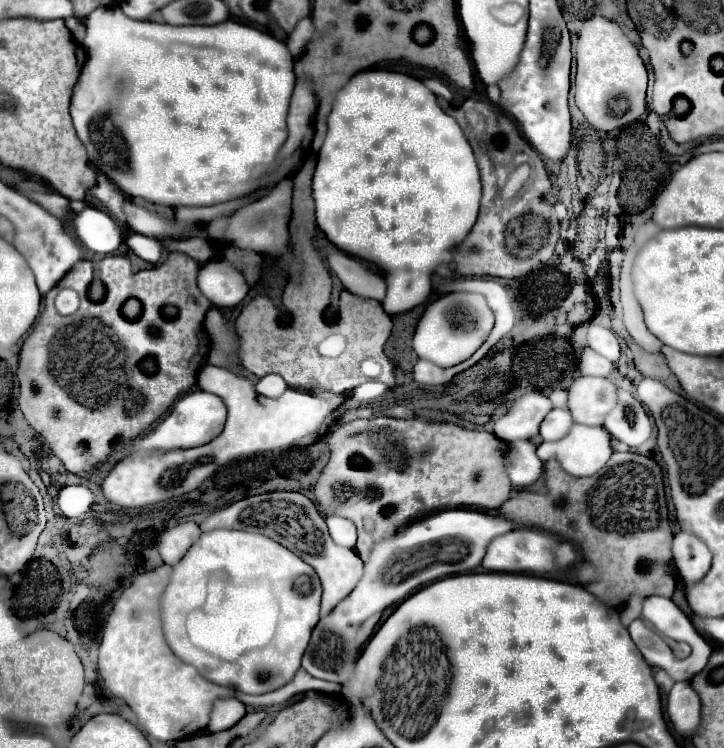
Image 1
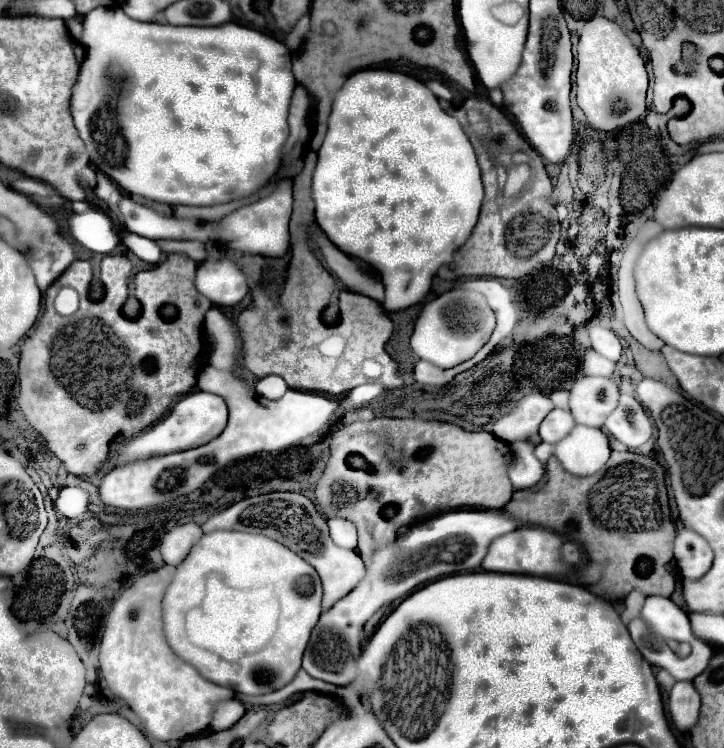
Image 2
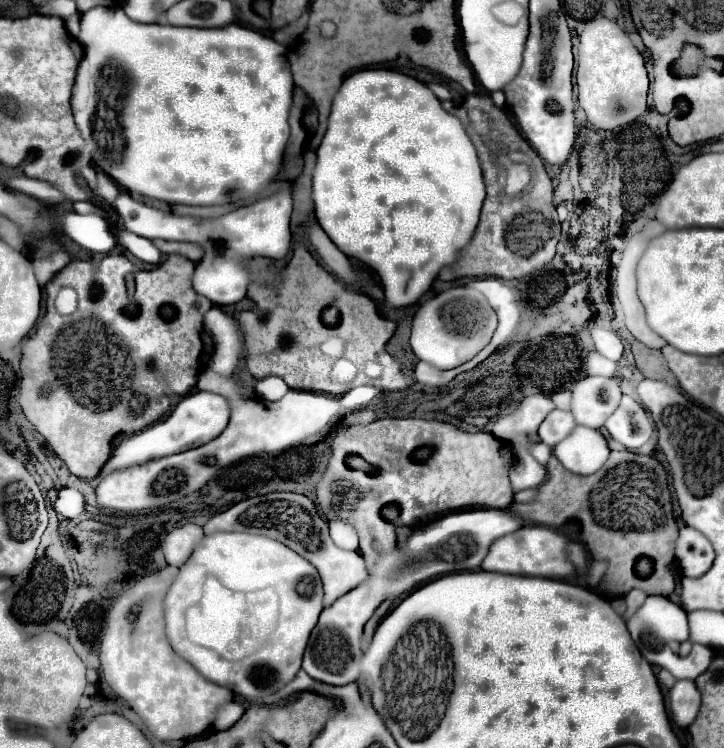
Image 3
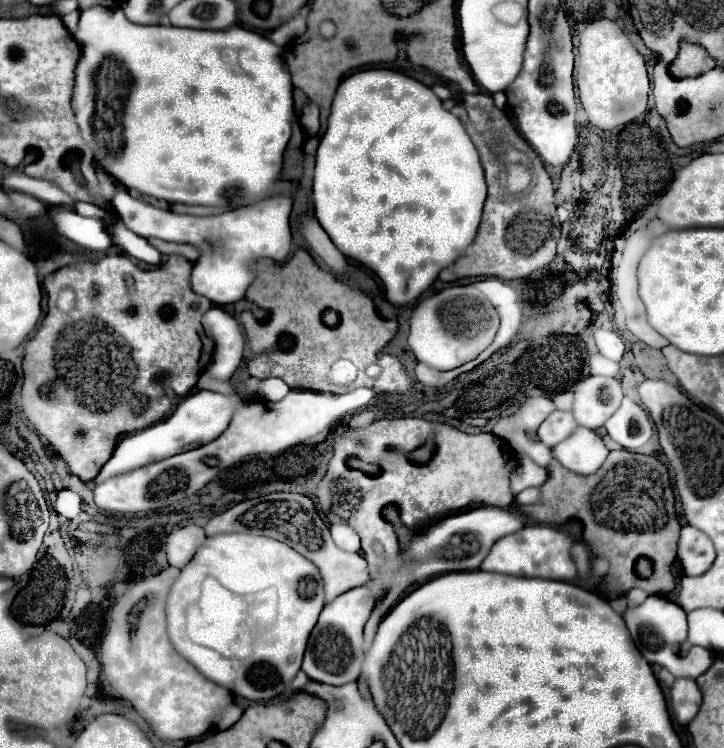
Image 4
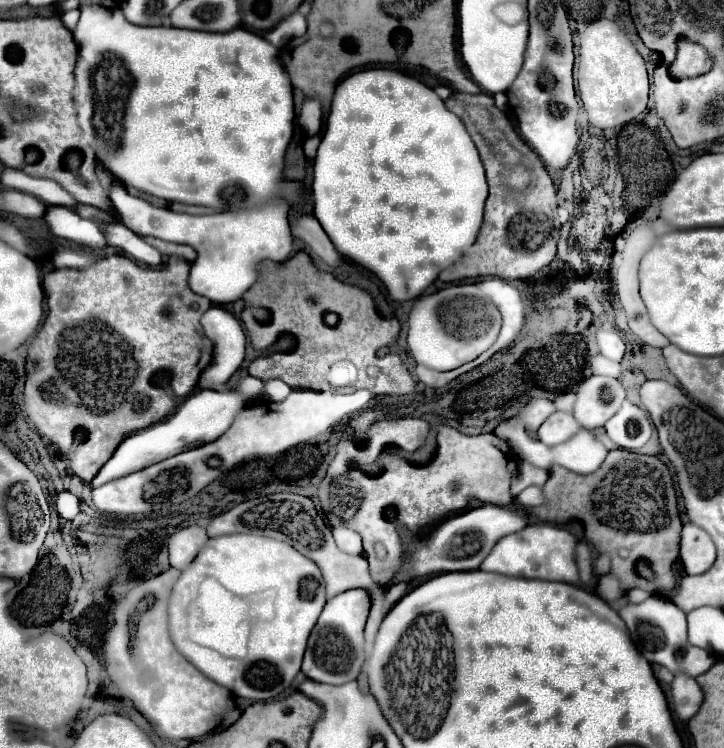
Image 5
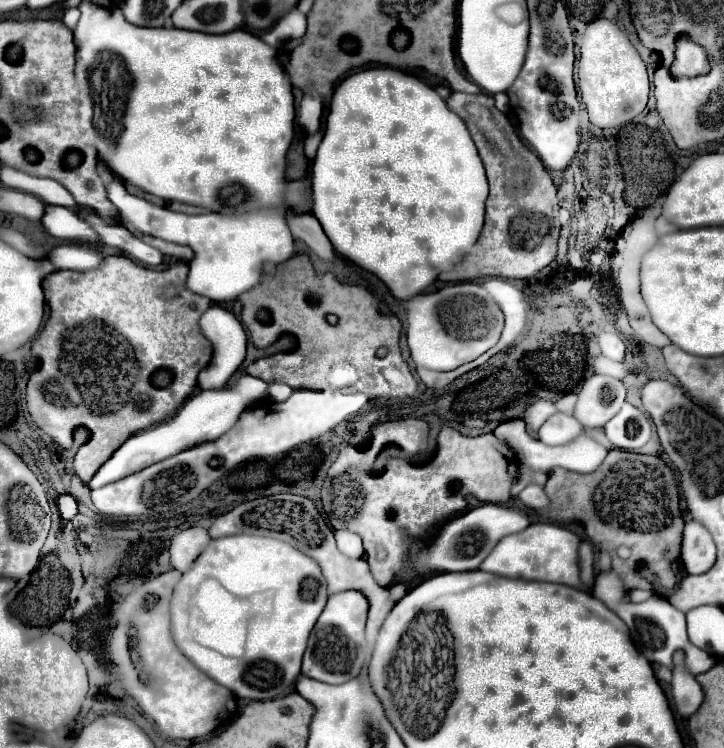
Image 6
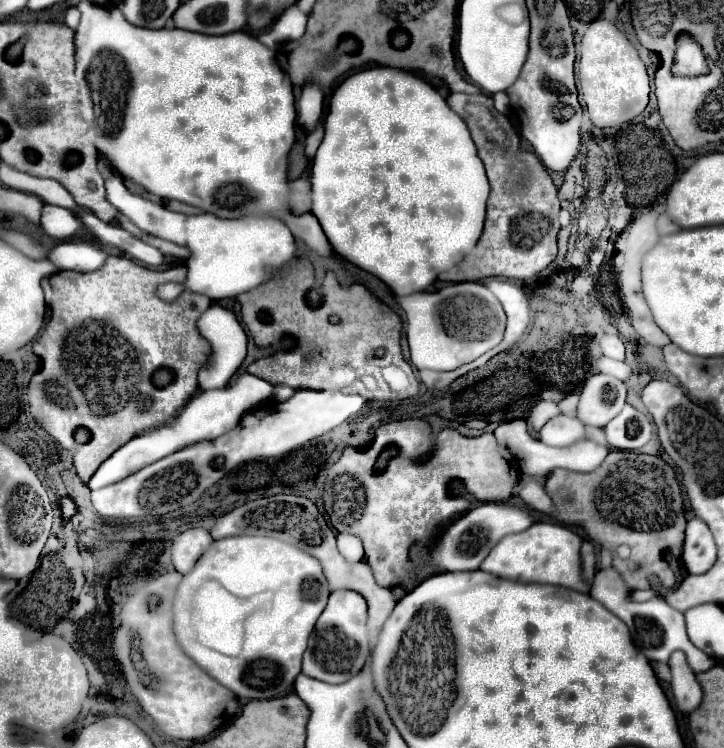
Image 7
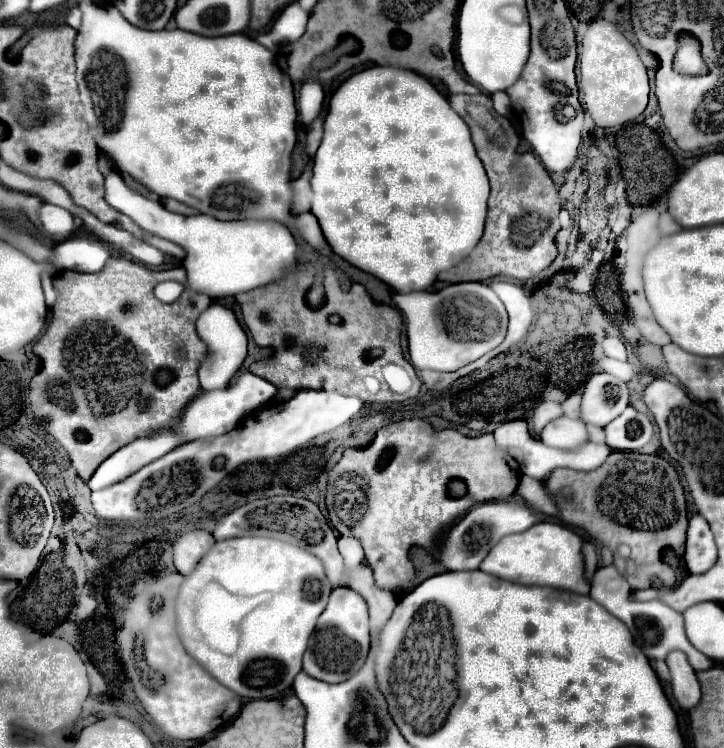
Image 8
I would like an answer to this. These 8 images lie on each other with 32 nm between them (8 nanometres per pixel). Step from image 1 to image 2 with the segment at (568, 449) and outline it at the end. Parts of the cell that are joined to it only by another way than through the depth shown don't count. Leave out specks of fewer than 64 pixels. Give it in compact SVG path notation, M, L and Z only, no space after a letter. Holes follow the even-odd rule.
M574 426L574 430L556 444L538 444L534 446L534 456L546 464L550 456L556 456L564 470L568 470L574 476L590 476L598 472L608 456L610 446L608 438L598 430L590 426Z

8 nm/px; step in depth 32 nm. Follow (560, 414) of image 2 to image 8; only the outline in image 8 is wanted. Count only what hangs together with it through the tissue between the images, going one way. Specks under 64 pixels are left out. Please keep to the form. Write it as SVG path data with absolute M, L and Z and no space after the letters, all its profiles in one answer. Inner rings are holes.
M562 416L558 420L552 420L542 430L540 440L552 448L572 450L572 448L580 448L580 444L588 442L588 430L582 420L572 420L568 416Z

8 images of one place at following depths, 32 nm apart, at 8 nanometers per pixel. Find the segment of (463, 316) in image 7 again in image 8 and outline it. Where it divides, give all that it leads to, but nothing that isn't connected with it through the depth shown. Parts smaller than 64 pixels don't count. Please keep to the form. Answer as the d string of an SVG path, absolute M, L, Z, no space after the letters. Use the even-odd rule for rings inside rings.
M484 282L450 284L440 292L394 294L392 300L406 314L410 360L416 370L456 372L500 346L506 338L508 312Z

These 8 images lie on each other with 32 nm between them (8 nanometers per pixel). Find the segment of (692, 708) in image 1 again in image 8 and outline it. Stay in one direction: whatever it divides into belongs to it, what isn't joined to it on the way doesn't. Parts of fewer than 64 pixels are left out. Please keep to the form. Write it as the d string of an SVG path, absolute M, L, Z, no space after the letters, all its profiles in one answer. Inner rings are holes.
M672 650L666 656L666 664L672 676L674 698L682 710L690 710L700 702L700 684L694 668L688 664L688 658L680 650ZM684 704L684 706L682 706Z

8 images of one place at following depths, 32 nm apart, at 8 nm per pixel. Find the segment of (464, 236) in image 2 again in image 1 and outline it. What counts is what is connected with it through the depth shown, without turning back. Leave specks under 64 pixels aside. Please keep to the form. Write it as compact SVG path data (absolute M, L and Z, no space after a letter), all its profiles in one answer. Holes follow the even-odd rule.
M364 70L354 74L348 84L336 94L332 112L328 116L328 134L326 140L318 152L318 164L314 172L314 182L312 182L312 197L316 202L316 216L318 216L318 226L326 234L326 238L336 244L342 252L358 256L366 262L376 264L384 272L384 280L388 284L386 298L382 302L384 310L388 314L400 314L406 310L412 310L414 306L420 306L426 302L430 294L430 274L424 272L414 272L414 270L384 270L388 264L400 264L400 268L438 268L446 258L450 258L450 252L464 242L464 238L470 234L472 226L476 224L478 218L478 208L482 200L482 184L480 184L480 170L472 152L470 142L466 140L462 128L458 122L448 116L436 102L436 96L416 78L400 74L400 72L390 72L390 70Z

